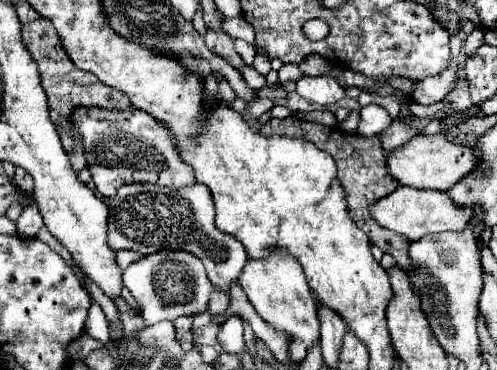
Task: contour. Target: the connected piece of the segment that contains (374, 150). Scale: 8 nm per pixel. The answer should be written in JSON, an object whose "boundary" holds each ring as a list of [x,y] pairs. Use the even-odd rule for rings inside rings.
{"boundary":[[[271,118],[267,120],[261,128],[259,128],[259,134],[261,136],[291,136],[291,138],[303,138],[303,140],[309,140],[313,142],[317,148],[321,148],[323,152],[331,154],[337,162],[337,178],[343,186],[343,192],[347,196],[347,210],[349,210],[349,216],[353,218],[353,222],[369,236],[371,244],[377,244],[383,252],[391,254],[395,260],[397,260],[397,266],[399,268],[407,268],[409,266],[409,256],[407,256],[407,246],[409,246],[409,240],[401,234],[395,234],[395,232],[389,232],[385,228],[381,228],[369,214],[367,214],[367,206],[373,204],[375,200],[391,194],[399,184],[387,174],[385,170],[385,158],[387,158],[387,152],[381,150],[381,144],[377,140],[377,136],[371,136],[371,138],[363,138],[359,134],[345,134],[345,132],[339,132],[337,128],[329,128],[329,126],[321,126],[321,124],[311,124],[311,122],[305,122],[305,120],[297,120],[297,118]]]}

